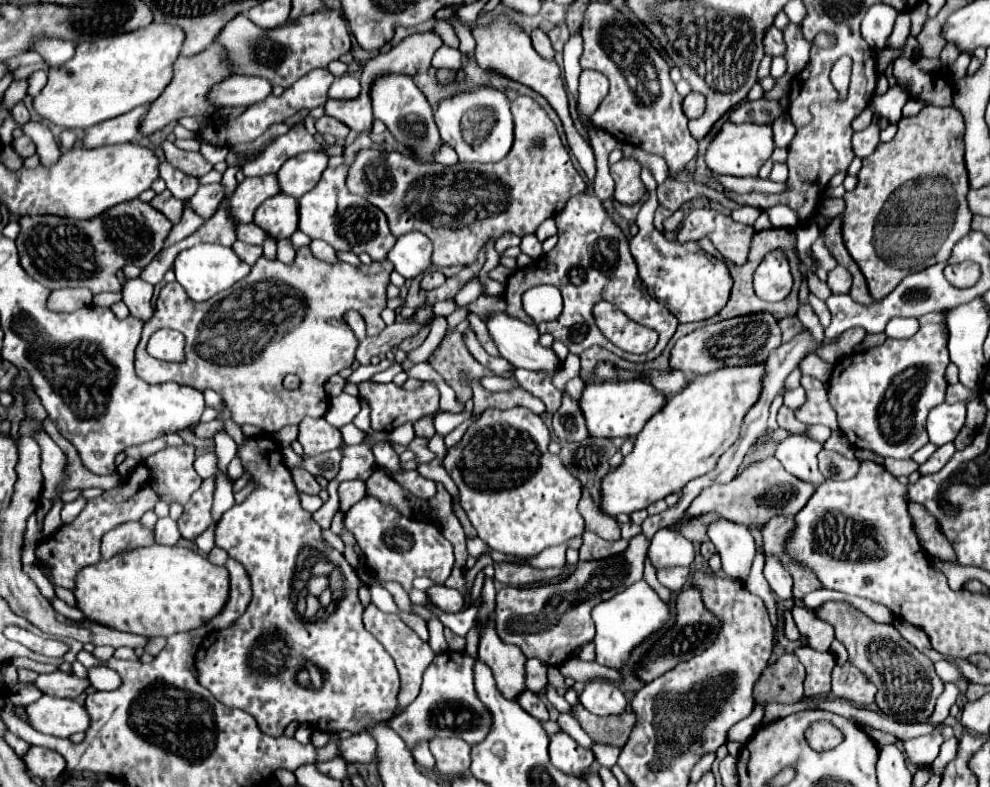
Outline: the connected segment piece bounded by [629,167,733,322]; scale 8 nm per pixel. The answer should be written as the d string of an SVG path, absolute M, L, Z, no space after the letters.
M642 168L640 178L649 193L649 200L643 202L635 220L639 232L631 238L629 248L639 266L641 280L650 294L659 302L667 304L669 312L679 322L699 322L715 316L729 300L733 278L727 264L699 248L697 242L669 240L663 232L653 226L653 212L657 210L657 183L650 170Z

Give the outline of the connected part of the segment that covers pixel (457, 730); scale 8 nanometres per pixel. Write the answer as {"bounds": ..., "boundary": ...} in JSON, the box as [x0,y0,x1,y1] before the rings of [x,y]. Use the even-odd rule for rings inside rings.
{"bounds":[391,652,491,748],"boundary":[[[443,652],[435,656],[431,666],[423,674],[421,692],[415,698],[409,708],[405,708],[399,716],[391,718],[391,728],[407,742],[409,748],[413,748],[419,740],[431,740],[435,736],[439,738],[461,738],[467,744],[479,744],[485,740],[487,730],[491,726],[489,712],[479,702],[475,688],[473,688],[473,664],[475,658],[471,658],[465,652]]]}

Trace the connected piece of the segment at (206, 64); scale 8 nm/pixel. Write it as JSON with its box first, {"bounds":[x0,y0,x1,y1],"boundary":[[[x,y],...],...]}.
{"bounds":[141,42,233,136],"boundary":[[[213,42],[209,48],[205,48],[205,52],[197,54],[197,56],[177,58],[173,68],[175,68],[175,76],[173,76],[171,84],[151,104],[145,120],[141,122],[141,134],[145,134],[145,136],[161,130],[163,126],[179,120],[181,116],[199,116],[205,112],[213,114],[217,108],[207,104],[209,88],[213,88],[213,84],[221,84],[221,80],[227,80],[229,76],[233,76],[231,64],[229,64],[229,60],[225,60],[225,56],[221,58],[221,48],[217,48],[217,42]]]}

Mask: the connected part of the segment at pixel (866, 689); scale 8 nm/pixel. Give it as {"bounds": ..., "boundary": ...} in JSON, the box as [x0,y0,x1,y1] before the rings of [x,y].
{"bounds":[833,664,877,706],"boundary":[[[845,664],[845,666],[835,666],[833,668],[833,694],[837,698],[843,698],[855,706],[871,706],[873,696],[877,688],[869,678],[855,666]]]}

